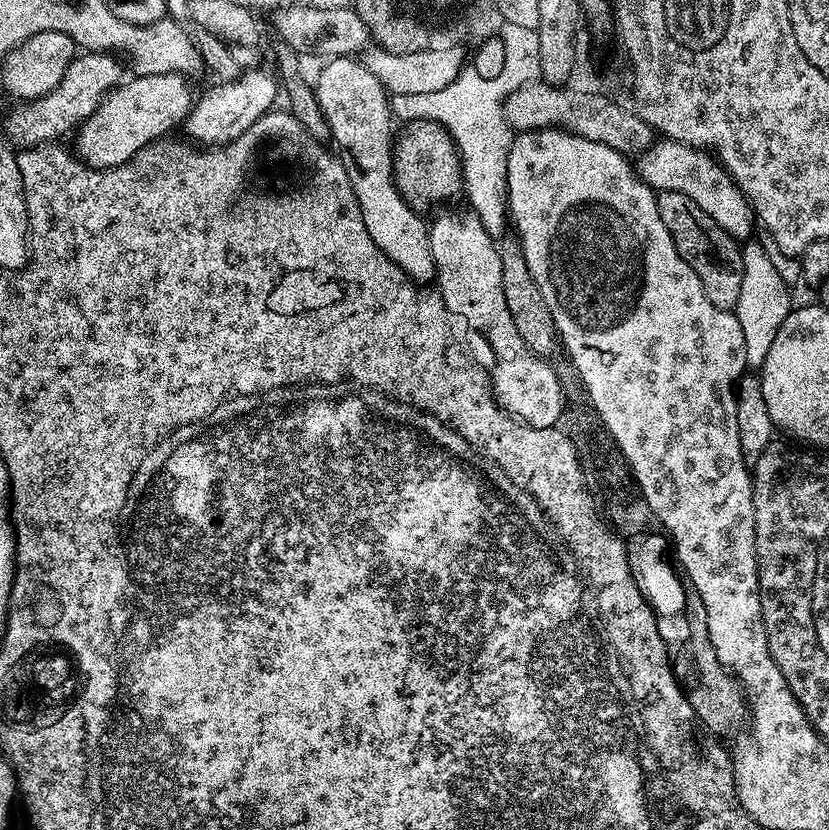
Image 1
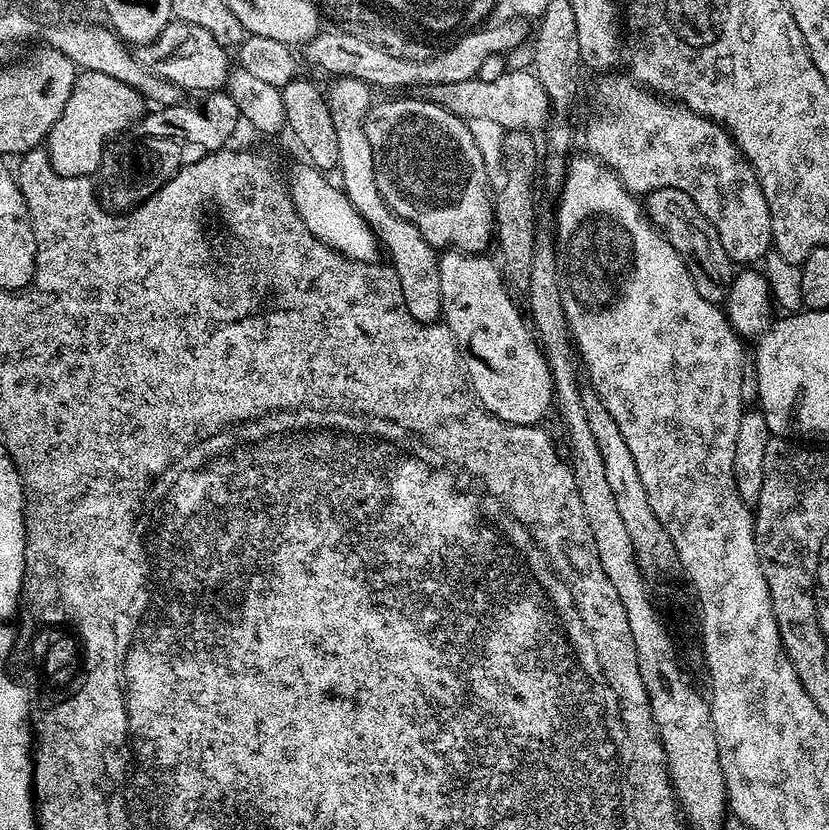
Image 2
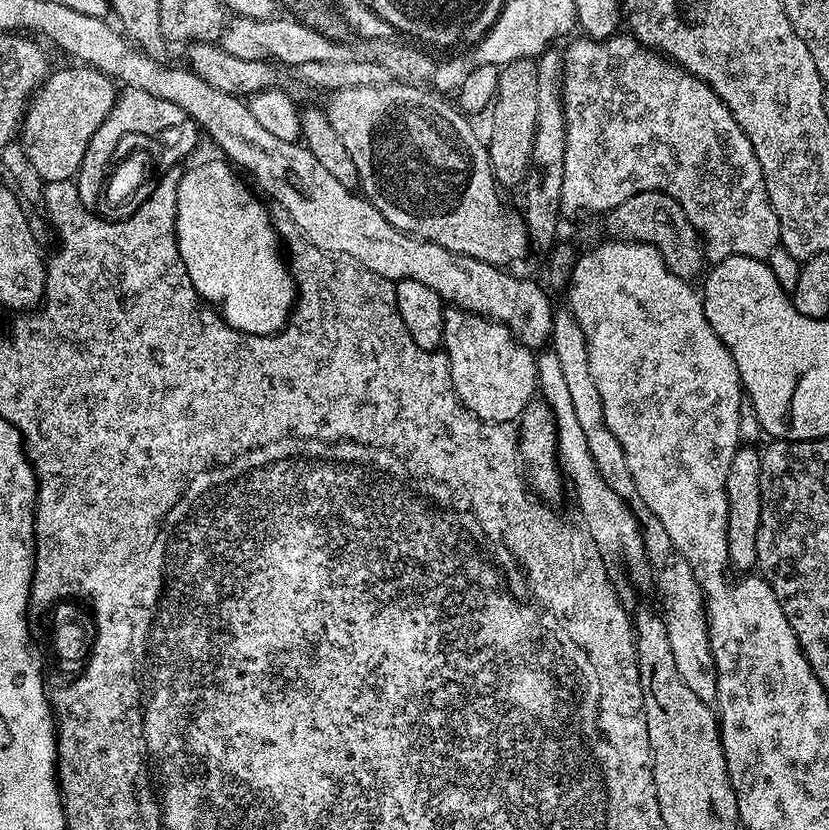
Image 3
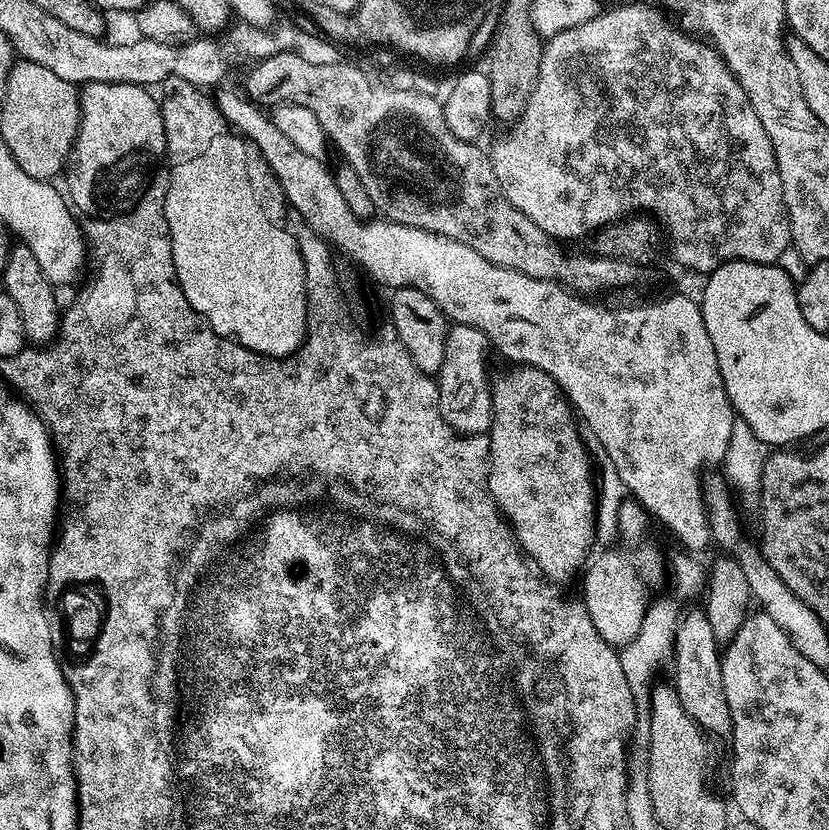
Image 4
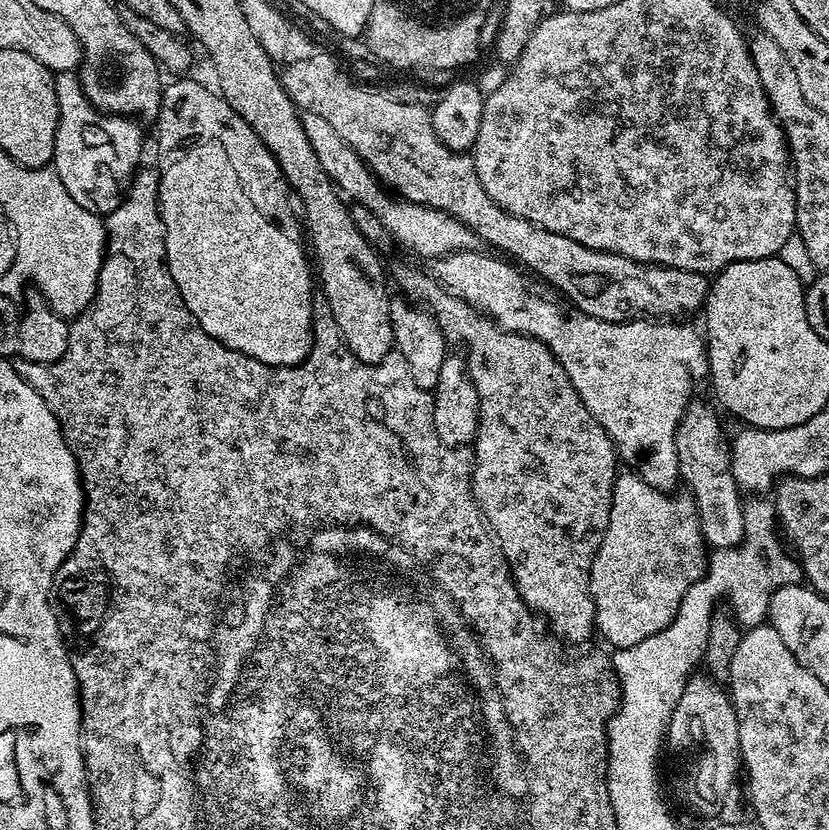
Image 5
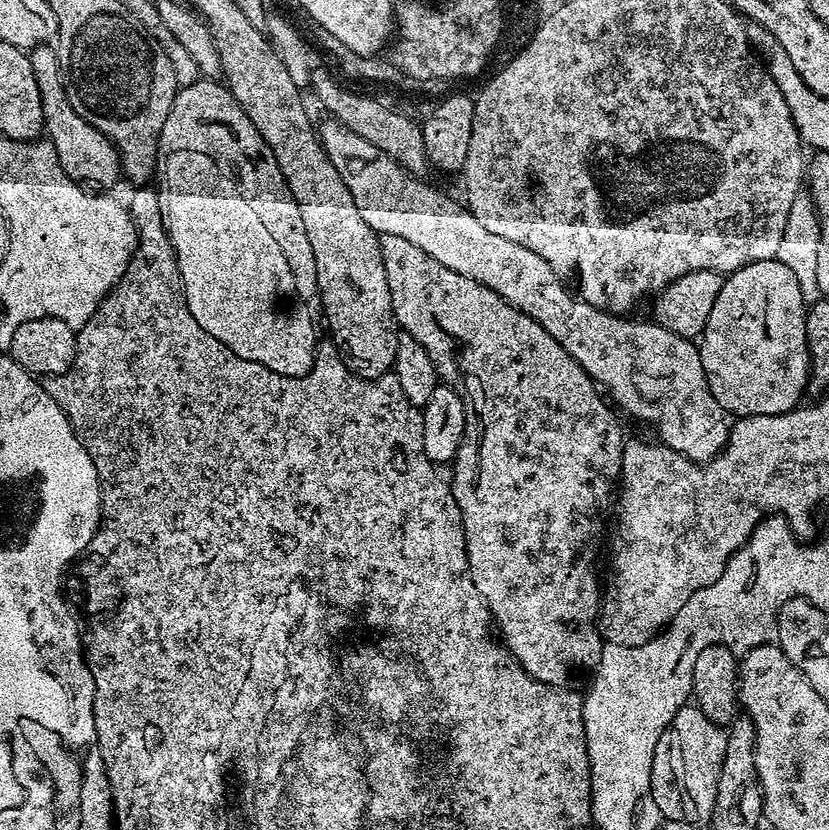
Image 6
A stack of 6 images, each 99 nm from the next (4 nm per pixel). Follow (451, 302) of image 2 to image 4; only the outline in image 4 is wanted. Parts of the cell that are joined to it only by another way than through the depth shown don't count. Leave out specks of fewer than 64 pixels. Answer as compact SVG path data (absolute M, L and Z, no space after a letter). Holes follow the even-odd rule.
M452 324L446 334L446 355L438 373L438 398L442 416L455 432L483 436L492 427L492 385L488 380L490 342L474 326Z

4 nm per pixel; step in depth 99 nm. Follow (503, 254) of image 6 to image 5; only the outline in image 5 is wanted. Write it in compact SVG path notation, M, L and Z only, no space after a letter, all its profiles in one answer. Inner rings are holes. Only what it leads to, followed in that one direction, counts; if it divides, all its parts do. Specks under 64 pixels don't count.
M309 112L303 113L302 119L306 138L310 138L310 146L314 146L314 154L318 154L318 162L322 162L322 168L333 184L349 201L373 211L397 245L405 244L410 251L431 258L448 256L452 252L467 252L477 247L476 235L465 224L458 222L458 218L410 200L394 198L393 193L386 190L385 185L368 169L368 163L349 144L342 142L330 122L324 121L319 114ZM699 402L689 404L676 428L676 453L680 480L696 502L705 545L723 550L744 543L744 504L732 473L730 440L724 437L724 428L716 417L717 409L713 408Z

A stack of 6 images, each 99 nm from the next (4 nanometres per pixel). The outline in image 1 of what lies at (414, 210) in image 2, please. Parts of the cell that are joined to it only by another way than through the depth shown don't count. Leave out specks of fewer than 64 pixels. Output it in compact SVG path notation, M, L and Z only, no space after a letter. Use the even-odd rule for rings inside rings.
M430 119L410 120L403 127L405 128L401 132L399 129L395 137L392 150L392 173L402 198L410 207L419 209L420 204L444 204L447 200L454 199L456 195L460 196L465 191L463 166L460 152L447 129Z

